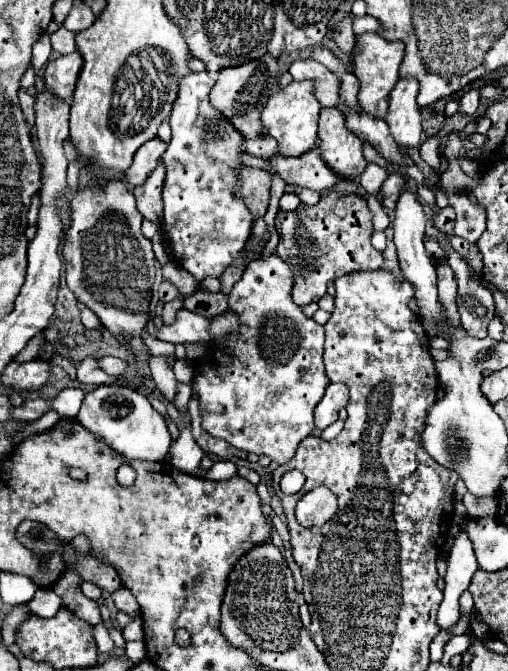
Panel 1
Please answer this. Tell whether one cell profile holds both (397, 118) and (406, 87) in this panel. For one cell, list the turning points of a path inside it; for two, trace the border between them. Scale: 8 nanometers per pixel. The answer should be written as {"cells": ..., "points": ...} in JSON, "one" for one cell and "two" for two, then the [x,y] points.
{"cells":"one","points":[[403,102]]}

